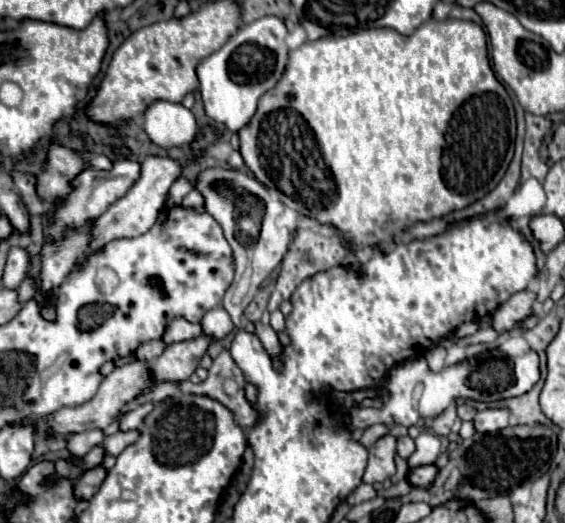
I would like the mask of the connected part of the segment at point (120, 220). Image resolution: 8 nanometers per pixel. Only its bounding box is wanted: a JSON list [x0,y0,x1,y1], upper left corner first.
[90,156,184,250]

